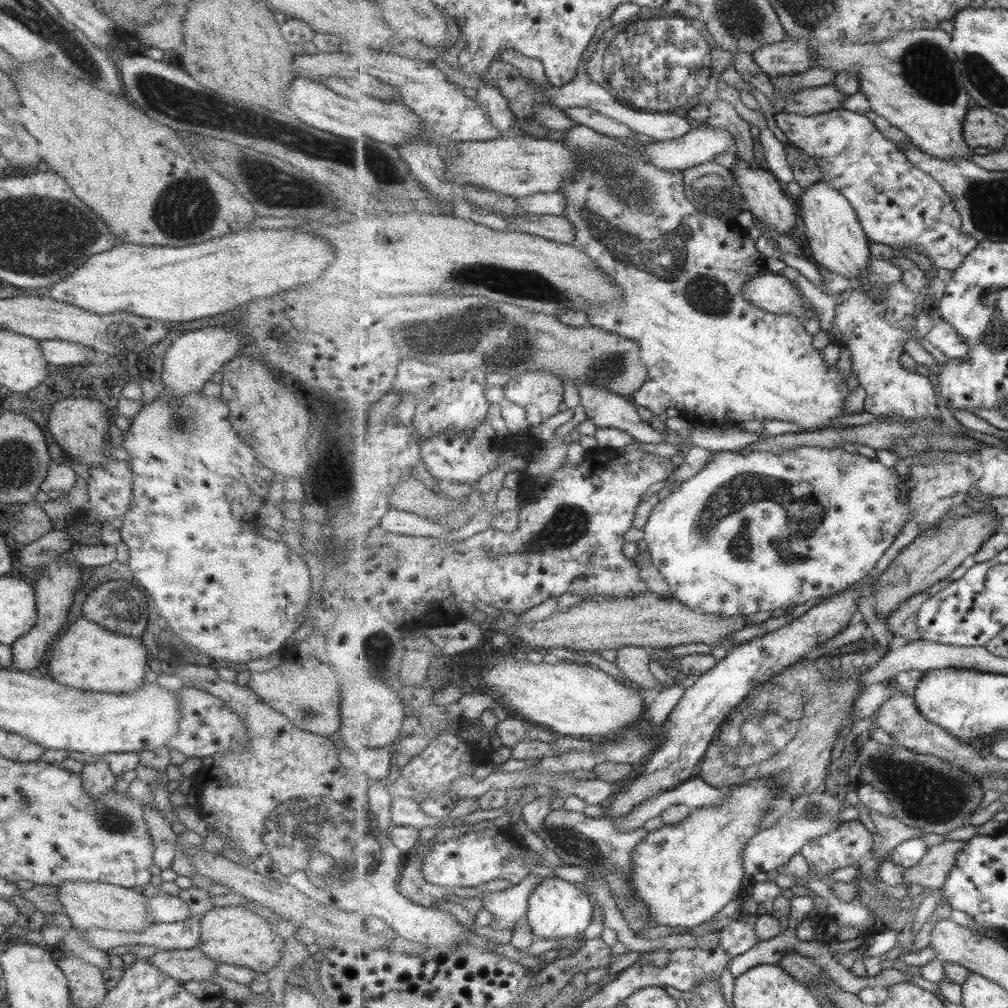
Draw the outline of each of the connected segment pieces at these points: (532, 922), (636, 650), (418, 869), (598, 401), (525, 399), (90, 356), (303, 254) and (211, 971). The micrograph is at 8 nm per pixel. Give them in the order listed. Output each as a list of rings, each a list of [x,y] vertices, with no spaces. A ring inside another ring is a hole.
[[[559,872],[547,876],[537,888],[533,890],[529,900],[528,924],[537,939],[550,940],[559,938],[561,946],[576,939],[577,934],[585,932],[585,928],[593,920],[593,904],[587,894],[583,894],[577,885],[565,882]]]
[[[624,646],[613,651],[611,655],[617,668],[632,682],[639,686],[641,692],[663,692],[667,686],[663,685],[649,670],[649,654],[645,647]]]
[[[422,857],[414,858],[401,873],[398,890],[411,902],[432,908],[445,902],[452,896],[452,889],[447,886],[430,884],[422,874]]]
[[[579,381],[580,404],[597,428],[617,428],[631,434],[635,441],[647,444],[665,442],[667,436],[650,421],[643,420],[637,406],[623,396]]]
[[[536,370],[509,380],[504,385],[505,397],[525,408],[531,427],[547,422],[558,413],[558,404],[563,402],[563,382],[553,372]]]
[[[39,340],[40,351],[48,364],[85,364],[98,363],[103,356],[82,344],[66,340]]]
[[[239,230],[201,244],[167,248],[167,246],[139,246],[139,244],[119,244],[97,256],[91,255],[71,274],[53,286],[37,288],[40,297],[49,297],[59,302],[74,304],[94,313],[129,311],[137,316],[164,322],[189,322],[195,318],[205,318],[212,314],[231,311],[236,306],[247,304],[254,298],[273,296],[275,291],[291,288],[293,284],[303,284],[315,278],[327,262],[333,258],[331,248],[301,232],[287,230]]]
[[[199,948],[163,950],[155,952],[145,960],[159,969],[159,972],[180,980],[182,983],[195,981],[205,984],[216,974],[217,961],[205,956]]]

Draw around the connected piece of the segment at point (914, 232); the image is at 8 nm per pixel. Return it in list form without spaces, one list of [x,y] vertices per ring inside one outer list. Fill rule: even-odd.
[[[833,109],[811,116],[801,116],[782,110],[776,113],[775,120],[789,142],[801,148],[807,156],[817,162],[824,173],[818,182],[835,188],[851,201],[862,221],[864,231],[872,242],[895,248],[913,248],[931,258],[937,269],[947,268],[952,271],[961,268],[963,261],[978,247],[979,240],[970,233],[963,232],[962,214],[958,211],[952,196],[934,176],[917,168],[898,144],[887,140],[864,114]]]

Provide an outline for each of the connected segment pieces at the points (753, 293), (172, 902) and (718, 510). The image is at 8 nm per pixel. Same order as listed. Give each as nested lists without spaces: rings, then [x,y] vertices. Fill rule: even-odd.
[[[763,270],[759,271],[753,278],[750,278],[745,284],[744,287],[742,288],[742,291],[744,292],[744,297],[746,300],[750,300],[752,302],[753,306],[756,306],[757,308],[763,308],[767,312],[774,312],[777,314],[794,314],[795,316],[799,318],[806,318],[806,320],[811,320],[812,316],[815,315],[815,310],[812,309],[810,304],[808,305],[808,308],[810,307],[811,310],[807,313],[805,312],[805,307],[801,305],[802,300],[806,300],[805,297],[802,295],[802,293],[799,291],[799,288],[794,288],[794,284],[792,284],[792,281],[785,278],[785,276],[778,274],[778,273],[773,273],[768,270]]]
[[[162,892],[153,898],[147,898],[147,914],[155,923],[179,922],[191,916],[187,904],[181,898]]]
[[[803,447],[783,454],[771,452],[715,452],[715,460],[707,464],[694,476],[678,485],[671,494],[658,502],[650,513],[644,526],[645,541],[649,544],[649,554],[655,566],[660,568],[665,580],[669,583],[669,594],[697,612],[706,615],[723,615],[724,617],[741,617],[755,612],[787,609],[787,607],[803,604],[811,598],[831,596],[843,592],[851,585],[858,584],[863,578],[868,578],[877,568],[879,560],[891,548],[905,523],[911,521],[910,488],[907,478],[897,475],[897,470],[883,466],[878,460],[865,458],[861,454],[849,454],[847,450]]]

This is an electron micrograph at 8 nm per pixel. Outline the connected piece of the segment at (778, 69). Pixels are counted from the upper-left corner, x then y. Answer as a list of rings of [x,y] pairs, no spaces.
[[[794,41],[765,44],[753,55],[760,70],[771,78],[804,73],[815,66],[818,58],[815,51],[809,51],[807,44]]]

